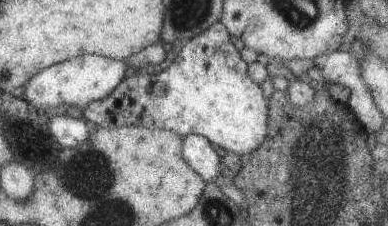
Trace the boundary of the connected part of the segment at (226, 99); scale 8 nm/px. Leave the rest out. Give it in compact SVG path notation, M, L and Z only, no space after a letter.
M219 21L208 26L202 33L182 43L180 53L159 73L150 70L139 71L122 78L108 95L88 102L83 108L83 116L92 128L115 128L121 125L142 126L146 129L170 130L183 137L198 134L212 145L232 151L238 156L251 152L267 136L269 111L267 100L261 87L246 72L246 63L230 42L228 30Z

